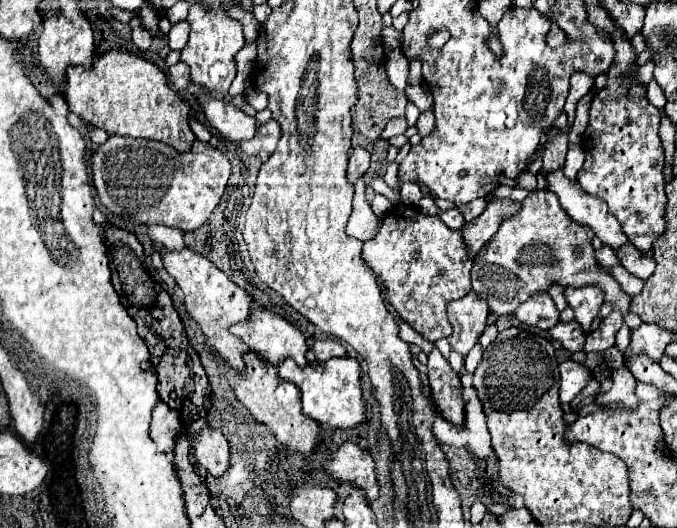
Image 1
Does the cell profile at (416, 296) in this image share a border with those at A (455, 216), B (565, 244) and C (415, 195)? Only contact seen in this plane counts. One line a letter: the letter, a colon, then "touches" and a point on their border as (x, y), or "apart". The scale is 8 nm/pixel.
A: touches (447, 225)
B: touches (470, 272)
C: touches (407, 204)

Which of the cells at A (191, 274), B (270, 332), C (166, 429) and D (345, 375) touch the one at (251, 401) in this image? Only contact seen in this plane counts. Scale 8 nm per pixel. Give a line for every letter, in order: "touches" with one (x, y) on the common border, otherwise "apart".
A: touches (234, 368)
B: touches (262, 360)
C: apart
D: touches (299, 398)

